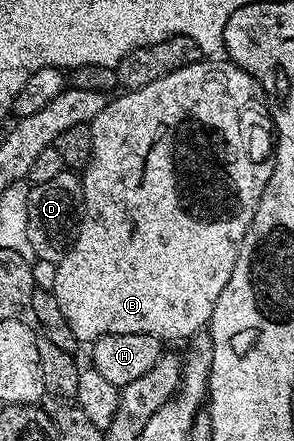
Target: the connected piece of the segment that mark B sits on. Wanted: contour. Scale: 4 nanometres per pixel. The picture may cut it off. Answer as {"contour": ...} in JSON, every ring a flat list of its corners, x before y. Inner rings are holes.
{"contour":[[204,58,193,66,185,66,181,70,173,70,173,74,165,74,165,78,157,78,157,82,149,82,149,86,132,88,119,95,123,96,117,97,116,100,115,97,108,99,105,110,101,110,101,114,97,114,97,118,90,122,93,154,81,172,83,216,79,220,79,233,75,235,71,249,53,268,53,291,57,306,61,306,61,314,65,314,65,322,69,322,69,330,73,330,76,341,79,342,93,342,109,334,149,334,161,342,183,339,186,341,190,337,200,335,210,325,213,306,217,306,217,298,221,298,221,290,225,290,225,282,229,282,233,266,237,266,237,254,253,222,253,214,257,214,261,194,275,169,273,125,267,94,250,74,230,60]]}

